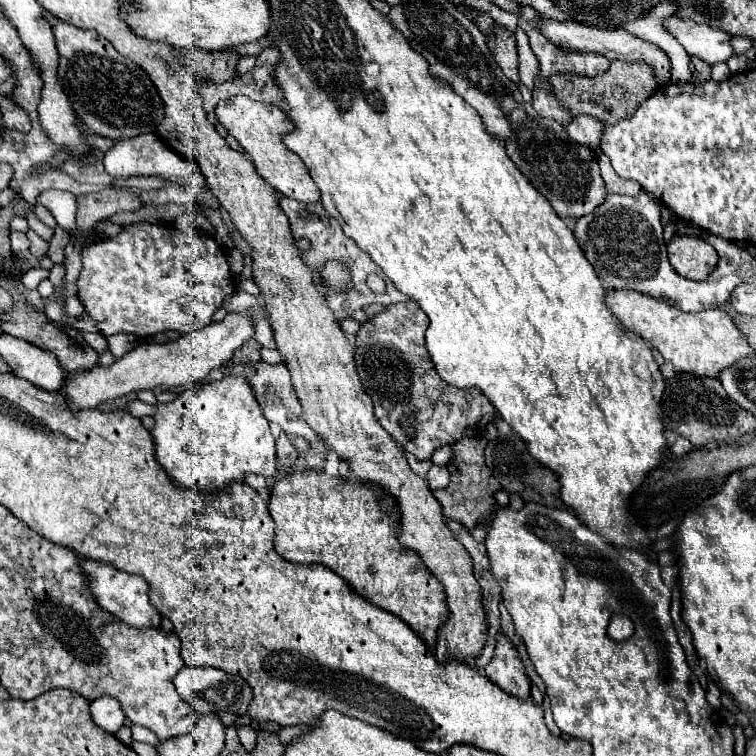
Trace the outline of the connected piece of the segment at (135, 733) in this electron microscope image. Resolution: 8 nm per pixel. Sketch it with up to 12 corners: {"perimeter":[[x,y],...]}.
{"perimeter":[[132,724],[132,740],[158,744],[148,728]]}

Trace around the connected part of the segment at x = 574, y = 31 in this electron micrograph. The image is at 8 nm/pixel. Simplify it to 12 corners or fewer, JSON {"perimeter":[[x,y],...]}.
{"perimeter":[[542,20],[540,32],[570,50],[644,62],[670,80],[668,54],[626,30]]}

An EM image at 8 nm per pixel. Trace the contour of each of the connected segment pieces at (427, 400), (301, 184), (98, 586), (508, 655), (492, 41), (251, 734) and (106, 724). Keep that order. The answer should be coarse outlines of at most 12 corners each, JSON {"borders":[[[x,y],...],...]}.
{"borders":[[[390,304],[354,354],[378,422],[418,460],[496,416],[434,372],[428,316]],[[246,96],[222,100],[218,122],[272,188],[320,202],[306,164],[282,138],[282,108]],[[82,560],[100,608],[132,628],[160,628],[142,576]],[[504,634],[486,676],[510,696],[530,698],[524,664]],[[496,26],[488,36],[490,50],[502,72],[516,84],[518,54],[516,38]],[[238,728],[238,738],[248,752],[256,746],[256,732]],[[110,696],[90,702],[94,722],[116,734],[124,724],[122,708]]]}

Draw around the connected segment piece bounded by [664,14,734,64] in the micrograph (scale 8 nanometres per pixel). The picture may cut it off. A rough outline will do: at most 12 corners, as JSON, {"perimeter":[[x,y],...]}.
{"perimeter":[[676,14],[664,20],[690,56],[726,62],[728,34]]}

